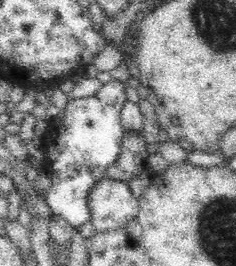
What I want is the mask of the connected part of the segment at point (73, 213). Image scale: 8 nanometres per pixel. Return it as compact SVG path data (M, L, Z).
M112 79L99 88L92 96L68 101L66 108L49 120L47 134L42 137L45 152L47 152L44 167L47 168L52 177L52 186L45 191L46 203L56 217L62 217L69 225L74 227L79 227L90 221L89 190L98 181L105 178L107 168L117 161L120 154L124 138L120 113L123 105L128 101L125 95L125 86L126 83Z

